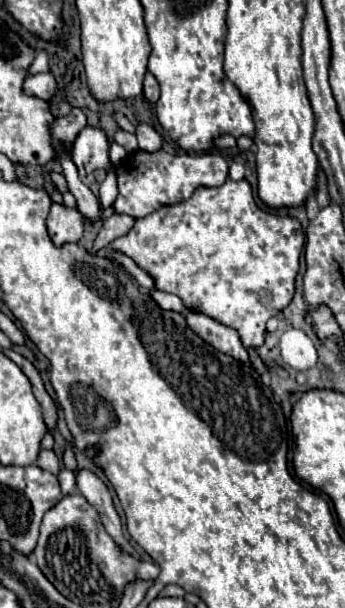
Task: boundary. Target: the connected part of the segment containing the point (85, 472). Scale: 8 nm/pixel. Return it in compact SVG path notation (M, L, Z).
M78 469L76 471L76 487L78 491L98 509L102 523L106 527L106 531L116 539L116 543L130 555L134 555L134 549L130 547L130 543L122 537L122 525L120 525L120 517L112 505L112 497L108 487L104 485L104 481L92 473L90 469Z

